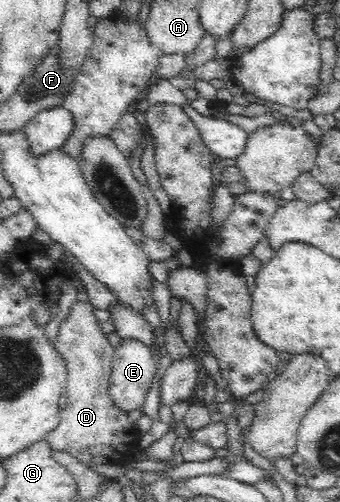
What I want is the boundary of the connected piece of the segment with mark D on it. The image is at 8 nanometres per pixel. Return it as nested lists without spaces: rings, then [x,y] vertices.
[[[89,298],[85,302],[76,299],[72,303],[68,316],[60,322],[54,345],[67,364],[68,378],[65,388],[67,403],[63,411],[59,412],[57,428],[52,430],[45,439],[50,442],[53,450],[69,453],[81,463],[96,462],[120,466],[127,463],[132,450],[138,447],[139,436],[127,414],[114,409],[110,404],[108,386],[115,348],[110,345],[107,334],[100,328],[100,321],[94,315],[94,307]]]

